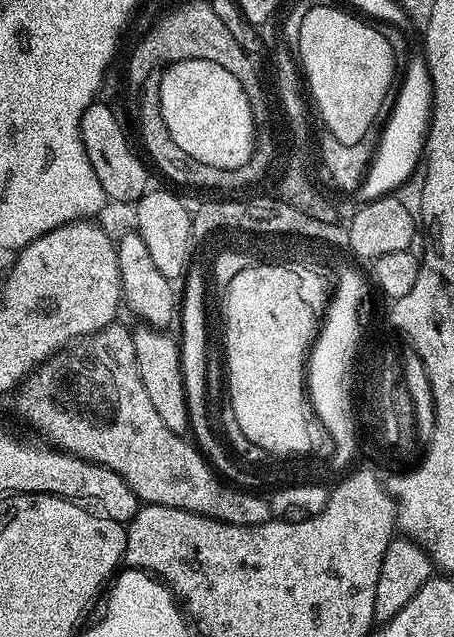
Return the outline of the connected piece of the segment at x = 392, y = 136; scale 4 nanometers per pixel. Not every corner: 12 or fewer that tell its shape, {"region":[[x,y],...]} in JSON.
{"region":[[418,53],[356,195],[385,198],[421,164],[433,115]]}

